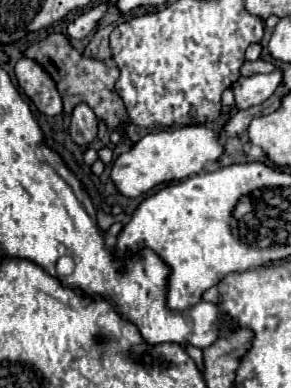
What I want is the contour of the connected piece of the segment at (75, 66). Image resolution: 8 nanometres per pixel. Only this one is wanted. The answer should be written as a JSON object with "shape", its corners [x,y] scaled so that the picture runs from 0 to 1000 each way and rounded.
{"shape":[[[175,85],[148,106],[113,111],[79,142],[100,152],[120,152],[182,198],[182,209],[196,214],[196,235],[210,240],[210,255],[216,255],[216,286],[230,296],[251,286],[265,265],[299,265],[313,271],[326,296],[347,312],[361,312],[375,327],[409,327],[416,317],[436,312],[430,271],[395,235],[395,209],[409,198],[409,178],[395,168],[292,147],[210,85]]]}

